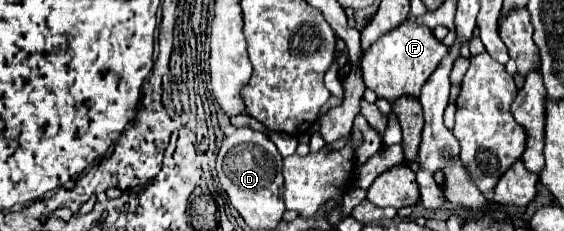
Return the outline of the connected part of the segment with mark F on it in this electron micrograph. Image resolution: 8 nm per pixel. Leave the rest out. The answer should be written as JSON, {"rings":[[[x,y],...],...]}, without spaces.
{"rings":[[[405,19],[399,27],[381,35],[369,49],[363,51],[361,59],[361,75],[367,89],[371,89],[377,97],[387,101],[395,101],[401,95],[419,97],[421,87],[427,83],[429,75],[437,69],[441,59],[447,55],[447,47],[437,41],[427,25],[419,25],[417,21]]]}

